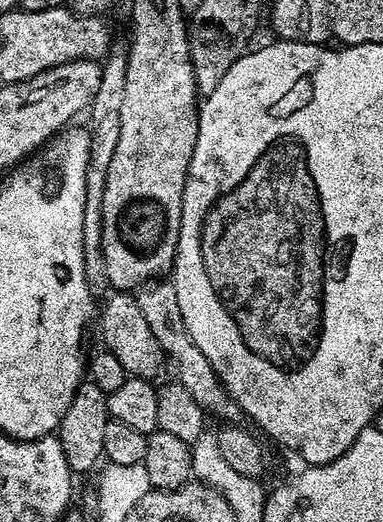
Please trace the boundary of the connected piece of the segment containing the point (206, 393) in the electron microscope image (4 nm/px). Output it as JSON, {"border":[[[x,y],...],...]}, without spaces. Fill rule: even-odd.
{"border":[[[156,280],[139,287],[135,294],[137,304],[141,312],[145,315],[145,320],[149,324],[149,329],[153,331],[153,336],[157,336],[157,344],[161,344],[164,355],[168,359],[175,361],[174,377],[193,396],[193,400],[208,415],[216,414],[227,424],[234,423],[240,417],[239,405],[232,400],[227,389],[223,387],[223,382],[215,374],[215,369],[205,360],[205,352],[193,344],[193,336],[185,328],[185,320],[181,320],[181,307],[177,304],[177,288],[174,281]]]}

